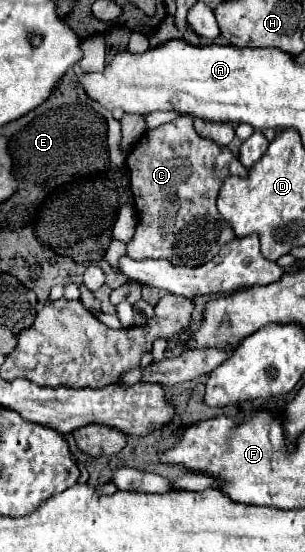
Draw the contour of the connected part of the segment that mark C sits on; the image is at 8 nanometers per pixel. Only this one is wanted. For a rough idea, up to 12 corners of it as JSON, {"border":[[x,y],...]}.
{"border":[[190,117],[126,157],[132,259],[198,267],[236,235],[216,209],[246,175]]}

